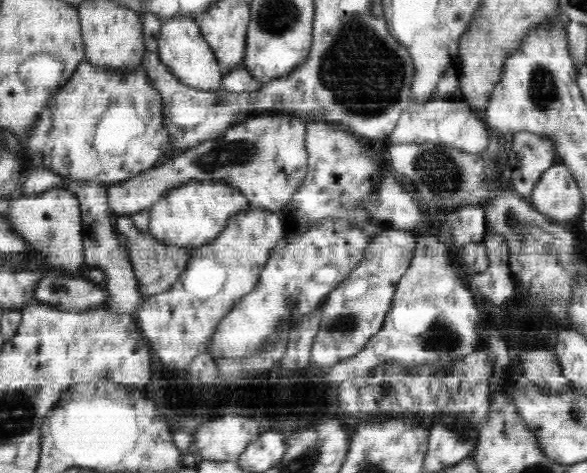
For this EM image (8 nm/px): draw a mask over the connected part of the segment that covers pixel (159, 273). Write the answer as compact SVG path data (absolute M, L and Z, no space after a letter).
M119 215L114 221L117 233L127 244L130 264L133 266L134 278L138 283L138 291L144 298L168 292L178 284L179 275L186 269L189 256L193 253L193 247L163 244L157 241L157 238L151 237L149 232L139 232L130 215Z

